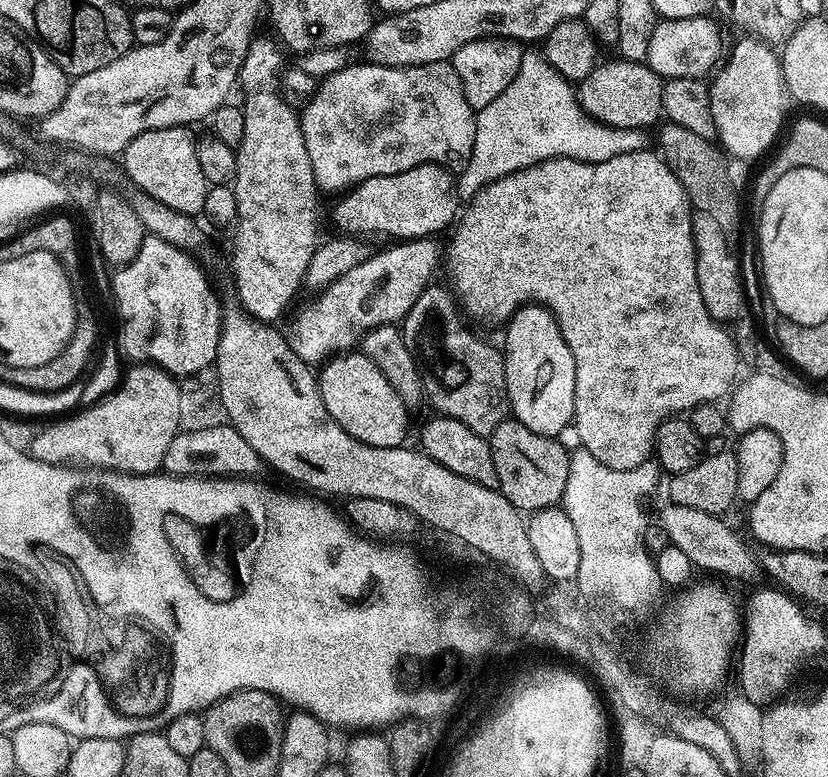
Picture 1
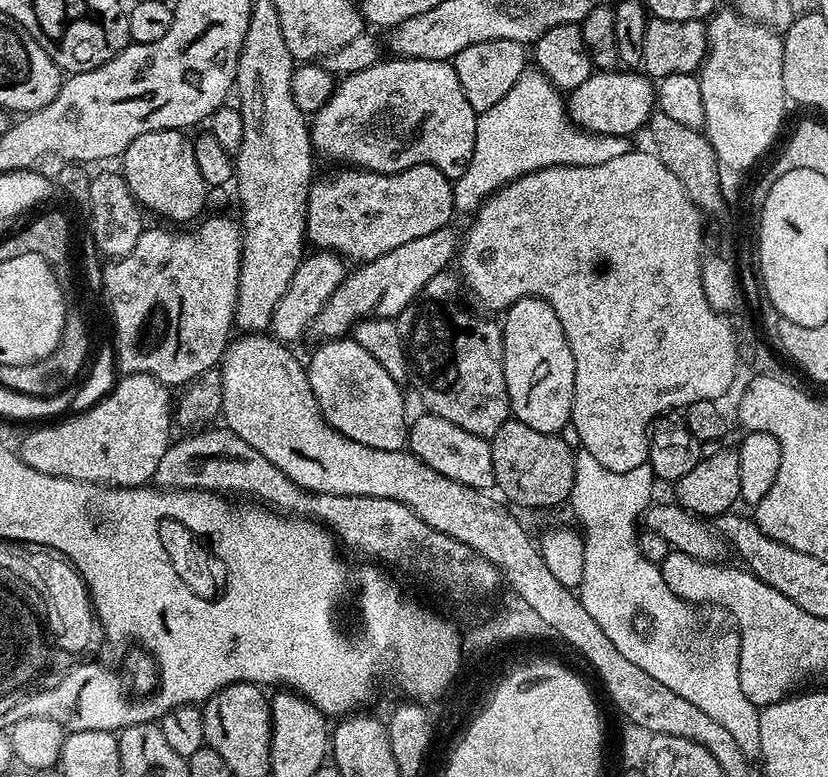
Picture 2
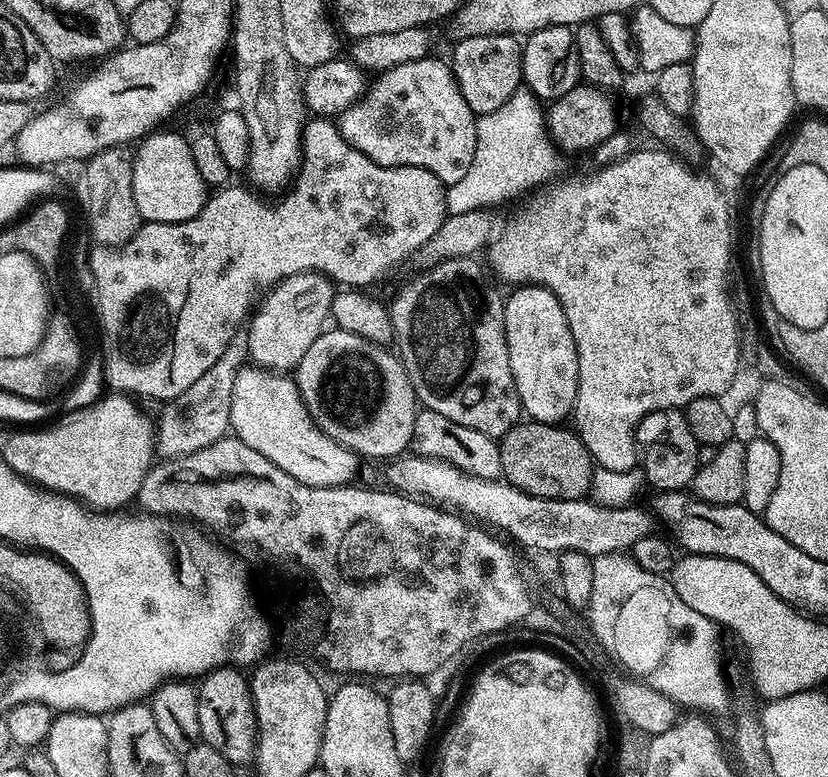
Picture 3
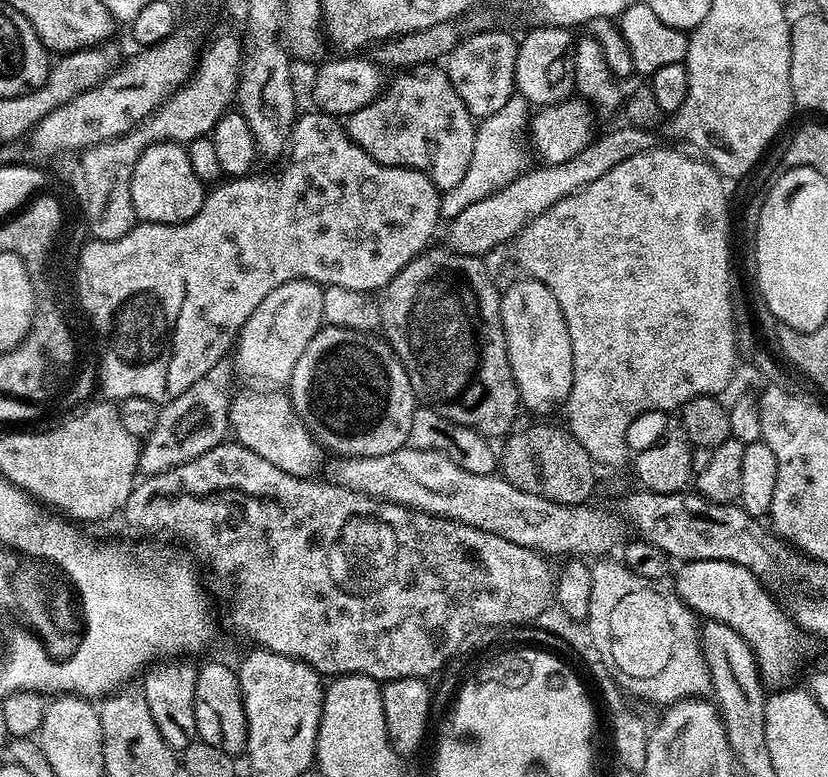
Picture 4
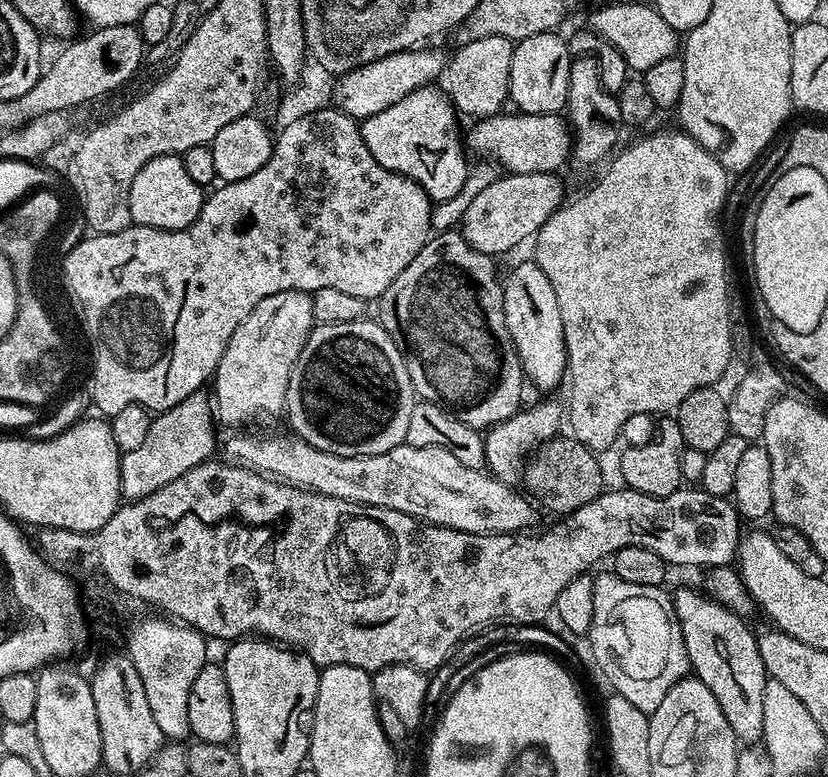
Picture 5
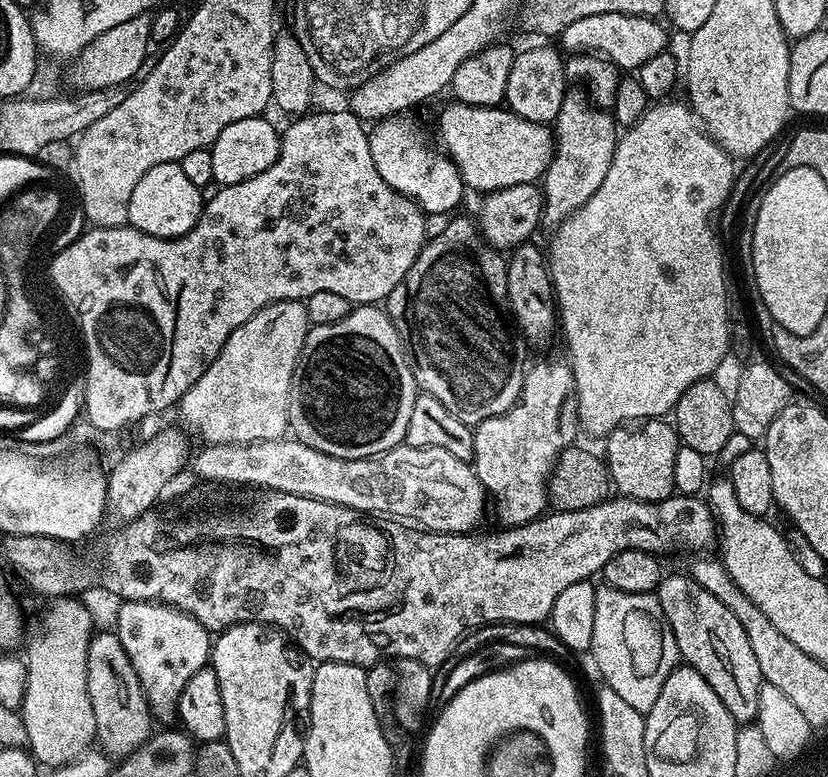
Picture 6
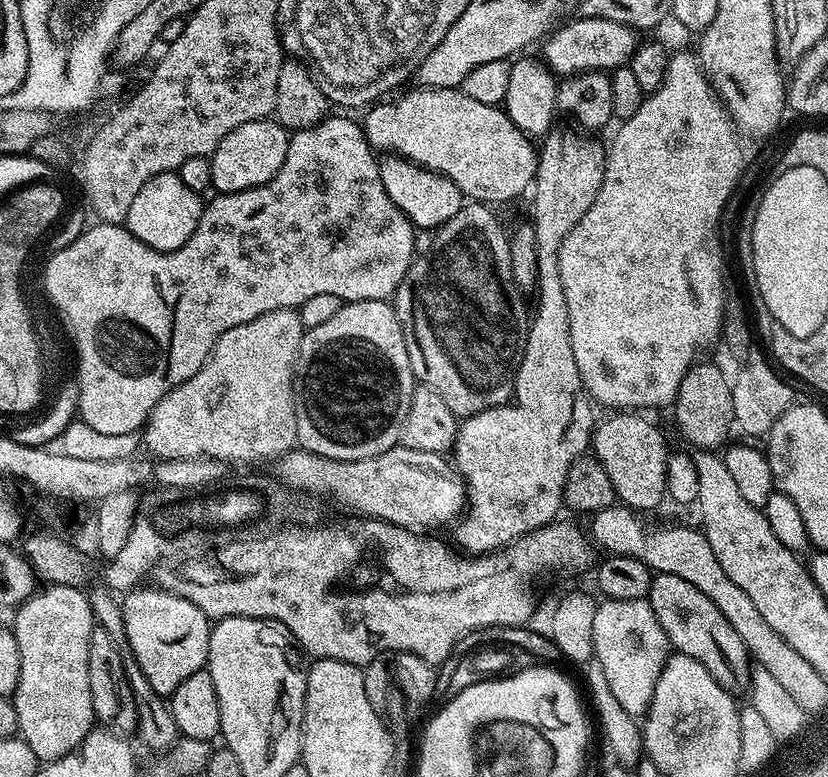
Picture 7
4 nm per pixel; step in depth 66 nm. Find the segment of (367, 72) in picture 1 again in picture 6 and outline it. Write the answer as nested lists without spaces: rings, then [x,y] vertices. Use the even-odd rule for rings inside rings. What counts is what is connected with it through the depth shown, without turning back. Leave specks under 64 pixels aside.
[[[403,115],[390,116],[379,121],[376,129],[368,132],[370,142],[370,158],[374,158],[374,166],[378,166],[378,174],[386,178],[386,182],[395,192],[409,196],[427,215],[453,213],[466,193],[466,185],[462,174],[454,166],[454,162],[439,147],[431,148],[420,141],[418,133],[412,129]]]

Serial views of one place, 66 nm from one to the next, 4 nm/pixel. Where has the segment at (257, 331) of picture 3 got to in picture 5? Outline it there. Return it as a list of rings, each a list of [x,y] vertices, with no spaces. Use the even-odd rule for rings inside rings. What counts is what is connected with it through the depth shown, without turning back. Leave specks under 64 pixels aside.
[[[302,290],[270,294],[270,298],[262,298],[246,314],[238,330],[234,330],[234,338],[230,338],[216,375],[210,381],[215,419],[221,425],[244,424],[247,420],[260,420],[285,411],[294,362],[298,362],[298,354],[302,354],[302,346],[306,346],[315,324],[312,297]]]

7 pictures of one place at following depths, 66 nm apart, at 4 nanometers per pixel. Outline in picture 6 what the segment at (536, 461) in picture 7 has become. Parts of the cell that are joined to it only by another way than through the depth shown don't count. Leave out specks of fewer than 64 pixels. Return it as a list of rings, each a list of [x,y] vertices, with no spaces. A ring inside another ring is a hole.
[[[569,87],[562,98],[562,110],[558,110],[558,118],[554,121],[552,157],[542,177],[545,225],[561,224],[590,199],[598,186],[602,186],[602,178],[606,178],[614,158],[617,139],[618,125],[611,111],[597,108],[583,88]],[[563,359],[560,360],[540,360],[533,368],[531,365],[525,371],[524,388],[520,391],[516,407],[475,425],[470,463],[478,482],[482,482],[485,493],[491,498],[503,527],[528,524],[545,513],[548,506],[548,476],[561,453],[575,443],[574,438],[580,432],[580,419],[576,413],[576,383],[571,367]]]

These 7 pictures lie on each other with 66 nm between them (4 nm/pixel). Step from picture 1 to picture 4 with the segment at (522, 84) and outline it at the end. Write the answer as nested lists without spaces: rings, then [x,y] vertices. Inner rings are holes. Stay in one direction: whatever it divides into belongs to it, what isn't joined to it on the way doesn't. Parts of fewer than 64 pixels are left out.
[[[519,94],[512,95],[510,102],[506,102],[506,106],[498,110],[498,114],[485,116],[477,123],[474,158],[470,158],[470,170],[466,170],[466,178],[462,178],[458,186],[447,189],[440,197],[440,214],[445,221],[450,221],[458,214],[462,214],[466,206],[474,206],[474,202],[482,202],[482,198],[509,186],[529,170],[529,149],[526,147],[526,133],[529,128],[530,105]]]

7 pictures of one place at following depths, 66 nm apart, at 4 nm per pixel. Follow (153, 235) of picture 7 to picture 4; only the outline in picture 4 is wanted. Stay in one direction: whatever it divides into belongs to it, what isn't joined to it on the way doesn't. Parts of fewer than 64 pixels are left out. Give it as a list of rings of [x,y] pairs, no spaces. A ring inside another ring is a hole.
[[[174,140],[152,144],[138,158],[132,175],[132,205],[137,217],[150,224],[181,224],[194,218],[206,195],[206,184],[190,166],[187,147]]]

